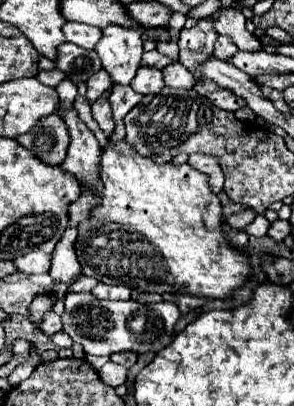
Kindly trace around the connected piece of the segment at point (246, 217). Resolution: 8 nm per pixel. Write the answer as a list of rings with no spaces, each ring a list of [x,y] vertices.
[[[240,211],[240,213],[234,213],[234,215],[230,215],[230,217],[226,217],[226,219],[222,219],[228,227],[234,227],[234,229],[244,229],[248,223],[252,223],[254,221],[254,213],[252,211]]]

